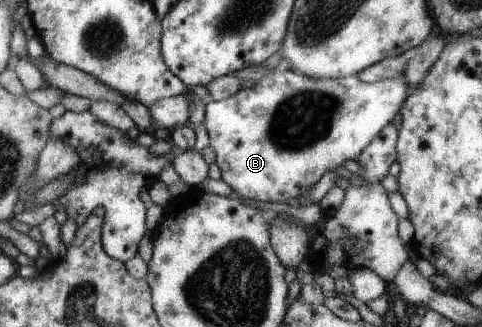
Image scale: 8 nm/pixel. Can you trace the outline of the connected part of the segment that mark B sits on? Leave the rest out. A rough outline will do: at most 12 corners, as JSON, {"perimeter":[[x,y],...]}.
{"perimeter":[[277,67],[204,105],[220,179],[305,196],[400,111],[369,84]]}

